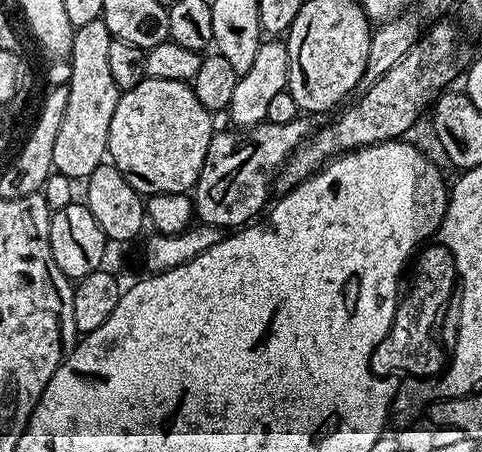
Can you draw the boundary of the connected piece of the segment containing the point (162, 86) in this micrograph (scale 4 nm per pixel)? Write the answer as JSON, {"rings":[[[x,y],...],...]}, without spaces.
{"rings":[[[144,78],[137,86],[133,86],[133,90],[122,93],[117,102],[117,110],[113,110],[113,122],[109,122],[109,138],[107,139],[107,156],[110,163],[114,164],[121,175],[129,182],[129,186],[133,186],[141,194],[158,194],[161,192],[181,192],[186,193],[188,190],[194,189],[195,183],[199,181],[201,174],[201,166],[205,162],[205,154],[209,150],[209,142],[213,135],[213,127],[211,128],[212,113],[208,112],[205,106],[201,106],[201,102],[197,102],[197,94],[194,87],[186,80],[153,80]]]}

